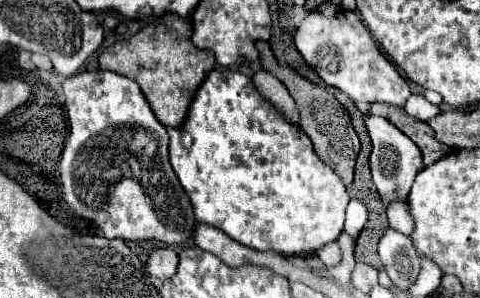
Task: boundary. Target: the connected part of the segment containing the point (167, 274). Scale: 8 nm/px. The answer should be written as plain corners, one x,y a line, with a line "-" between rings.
169,247
155,249
153,255
149,257
149,263
147,263
151,277
155,277
159,281
169,281
177,273
177,265
179,265
179,257

